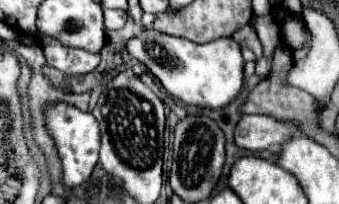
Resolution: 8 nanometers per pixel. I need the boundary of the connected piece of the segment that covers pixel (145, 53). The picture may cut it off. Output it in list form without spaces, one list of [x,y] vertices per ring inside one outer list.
[[[146,28],[128,42],[128,52],[142,62],[166,88],[166,92],[186,104],[204,108],[222,108],[230,104],[242,88],[244,58],[234,38],[218,38],[206,44],[194,44],[176,36],[166,36]]]

